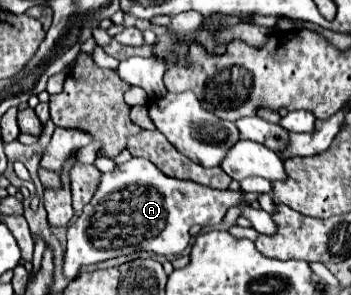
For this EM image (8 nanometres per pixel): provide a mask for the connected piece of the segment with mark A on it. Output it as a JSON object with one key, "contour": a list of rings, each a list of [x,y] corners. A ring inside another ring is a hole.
{"contour":[[[134,157],[128,163],[116,165],[114,171],[102,175],[102,181],[100,181],[92,201],[88,205],[84,205],[82,215],[76,219],[74,225],[70,225],[66,259],[64,259],[64,269],[62,269],[64,277],[74,279],[80,271],[78,267],[82,267],[82,265],[92,265],[92,263],[98,263],[104,259],[130,255],[136,251],[152,251],[152,253],[166,255],[166,257],[178,257],[188,247],[188,241],[190,241],[188,231],[192,225],[202,225],[202,227],[218,225],[230,207],[238,207],[242,211],[242,217],[246,217],[258,233],[266,233],[266,235],[274,233],[274,221],[270,219],[270,213],[266,213],[262,209],[252,209],[244,201],[244,193],[240,189],[238,191],[210,189],[210,187],[198,185],[194,181],[168,177],[152,161],[148,161],[144,157]]]}

